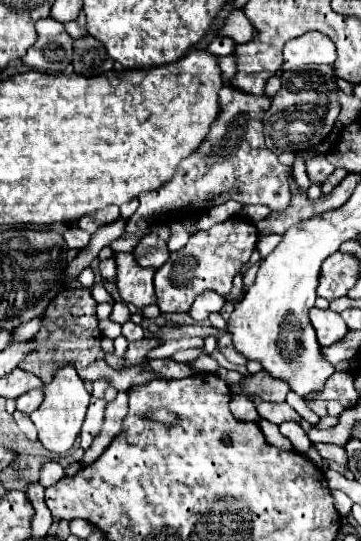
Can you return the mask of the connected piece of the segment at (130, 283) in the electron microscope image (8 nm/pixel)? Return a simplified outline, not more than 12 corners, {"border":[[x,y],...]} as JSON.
{"border":[[134,254],[114,256],[122,302],[136,308],[156,304],[154,268]]}

